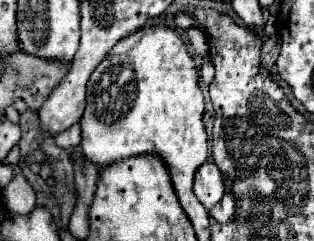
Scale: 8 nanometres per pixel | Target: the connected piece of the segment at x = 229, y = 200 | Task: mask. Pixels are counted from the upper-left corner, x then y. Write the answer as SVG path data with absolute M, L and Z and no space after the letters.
M226 180L226 194L222 198L222 202L212 208L212 218L218 222L218 224L228 224L228 222L234 222L234 214L236 214L236 202L238 198L234 196L234 192L230 190L230 184L232 180Z

